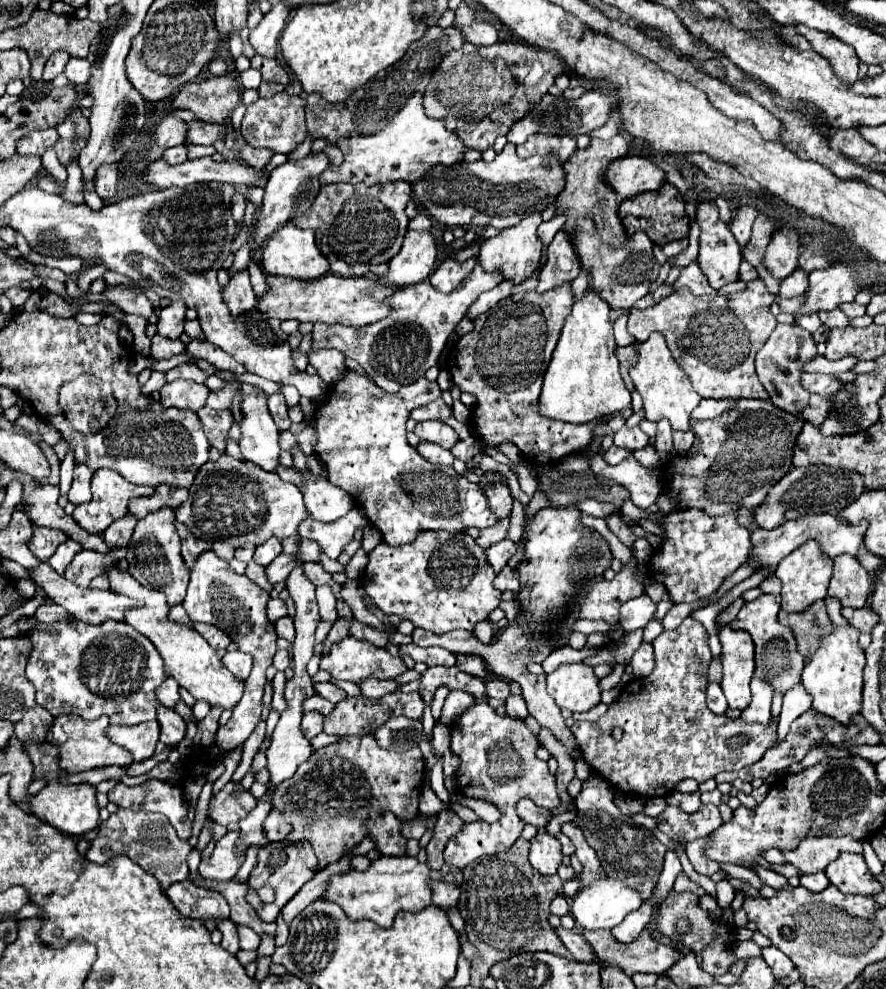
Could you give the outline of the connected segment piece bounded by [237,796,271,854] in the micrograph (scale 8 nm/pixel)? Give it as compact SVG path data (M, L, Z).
M263 796L259 800L259 806L245 820L239 822L241 832L239 832L239 840L237 840L237 852L245 854L245 850L249 850L249 848L253 848L253 846L261 848L269 842L263 834L263 820L267 818L269 810L271 810L271 802L267 796Z

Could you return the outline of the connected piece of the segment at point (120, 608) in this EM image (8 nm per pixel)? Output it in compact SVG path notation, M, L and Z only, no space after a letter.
M39 562L37 568L29 570L29 576L35 584L39 584L45 594L55 602L55 604L61 604L63 608L67 608L77 620L81 622L89 622L89 624L99 624L101 620L123 620L125 616L125 608L127 606L137 606L137 600L131 600L127 596L121 596L121 594L115 594L115 592L105 592L105 590L91 590L91 588L79 588L77 584L69 582L65 576L59 576L55 574L55 570L47 564L47 562Z

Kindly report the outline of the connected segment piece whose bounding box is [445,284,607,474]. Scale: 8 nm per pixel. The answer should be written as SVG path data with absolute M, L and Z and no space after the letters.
M569 284L545 294L533 290L509 296L481 314L481 318L473 322L475 330L453 344L445 368L451 372L455 386L471 390L471 394L477 396L473 424L483 442L495 446L505 440L513 442L521 454L535 464L553 464L561 460L561 456L583 454L589 458L593 472L601 474L607 464L599 452L591 452L591 432L601 420L577 426L543 418L537 412L543 374L549 366L551 352L559 342L565 318L569 316L569 306L573 306Z

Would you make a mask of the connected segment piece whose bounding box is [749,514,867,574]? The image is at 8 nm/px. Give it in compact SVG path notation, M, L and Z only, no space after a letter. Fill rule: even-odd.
M807 514L805 518L793 520L793 522L785 522L781 526L777 526L775 530L755 530L751 532L751 542L753 542L753 554L749 556L749 562L757 564L757 570L769 570L771 574L775 572L775 566L793 550L797 550L797 546L809 542L809 540L817 540L821 542L821 552L829 558L841 556L841 554L857 554L857 550L863 546L863 534L867 530L867 522L863 520L857 526L849 526L843 524L837 516L831 514Z

